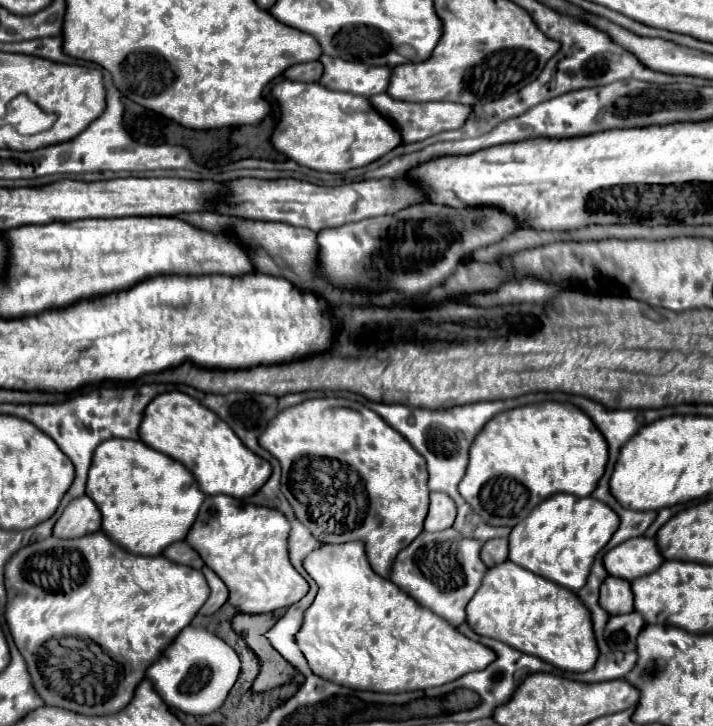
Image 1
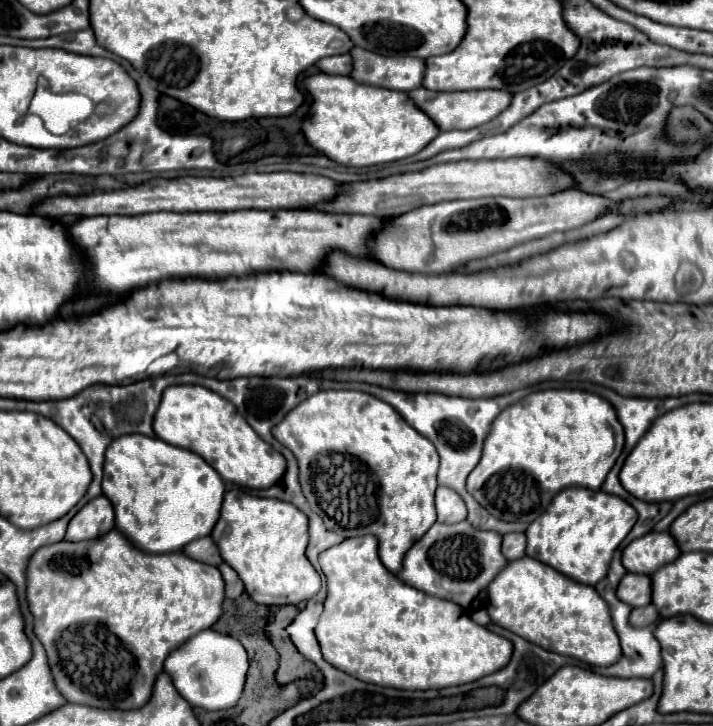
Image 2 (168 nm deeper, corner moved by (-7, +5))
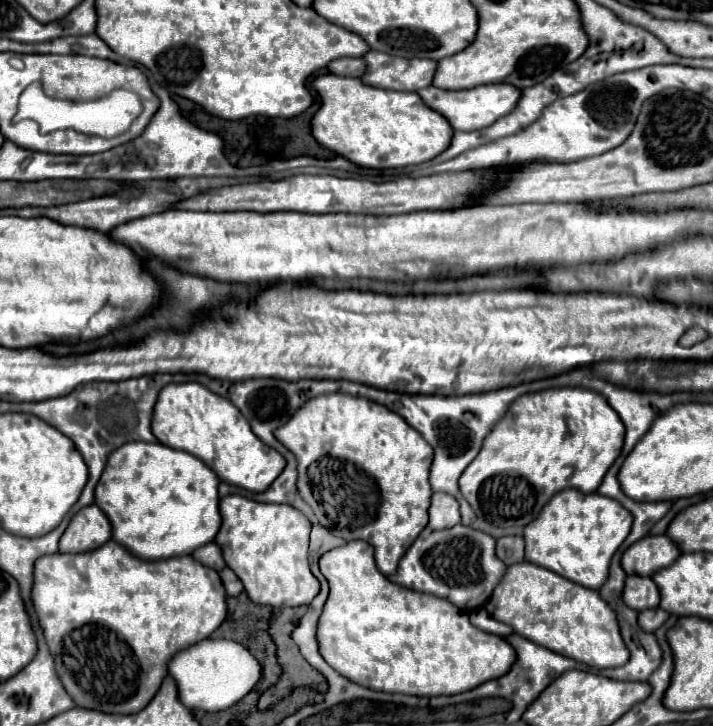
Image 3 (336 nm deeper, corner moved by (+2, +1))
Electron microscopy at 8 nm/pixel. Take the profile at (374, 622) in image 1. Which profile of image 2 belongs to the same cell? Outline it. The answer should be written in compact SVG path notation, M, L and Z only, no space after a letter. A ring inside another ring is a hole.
M374 535L346 539L340 545L326 549L318 557L318 563L328 583L328 597L316 627L322 655L336 669L364 683L394 689L444 689L486 677L502 669L512 657L512 643L474 623L460 605L416 591L390 573L378 557L378 539Z

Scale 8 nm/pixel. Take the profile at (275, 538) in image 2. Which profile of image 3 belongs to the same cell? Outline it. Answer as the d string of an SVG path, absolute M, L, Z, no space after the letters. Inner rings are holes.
M241 495L223 497L219 511L223 523L215 535L215 543L219 543L227 567L241 579L249 599L269 607L309 605L319 593L319 581L307 561L309 519L291 505L257 503Z

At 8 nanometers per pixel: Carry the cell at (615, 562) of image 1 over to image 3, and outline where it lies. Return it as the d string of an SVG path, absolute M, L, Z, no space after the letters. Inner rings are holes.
M649 535L633 543L621 557L621 567L627 575L653 575L669 567L681 555L679 547L667 535Z

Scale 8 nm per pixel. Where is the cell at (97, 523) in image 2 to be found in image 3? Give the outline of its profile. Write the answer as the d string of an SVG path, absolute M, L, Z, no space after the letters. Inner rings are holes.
M93 503L81 511L77 511L65 533L59 541L61 553L81 553L101 547L111 539L111 523L105 513Z

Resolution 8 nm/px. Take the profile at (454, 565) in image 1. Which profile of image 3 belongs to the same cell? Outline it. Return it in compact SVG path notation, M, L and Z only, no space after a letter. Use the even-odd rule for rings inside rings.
M455 525L443 531L433 531L427 527L407 549L399 561L397 573L389 575L389 579L407 589L443 597L461 611L469 613L485 605L505 569L505 563L495 555L495 539L491 535L471 527L465 529L465 525Z

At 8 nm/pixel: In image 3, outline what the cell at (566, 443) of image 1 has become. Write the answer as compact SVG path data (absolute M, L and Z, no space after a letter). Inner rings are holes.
M561 387L525 393L515 403L511 403L507 415L495 425L495 431L483 441L483 451L479 451L475 463L463 471L459 479L459 489L469 501L477 517L491 521L497 527L525 527L531 523L543 505L563 489L579 489L583 493L595 493L601 485L603 475L617 459L623 447L625 427L607 407L603 395L580 387Z

